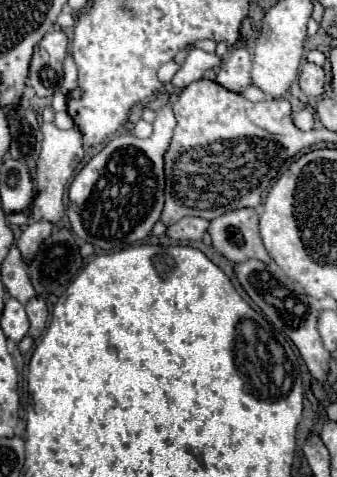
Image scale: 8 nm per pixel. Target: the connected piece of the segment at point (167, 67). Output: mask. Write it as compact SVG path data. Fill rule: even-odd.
M176 62L164 64L164 66L160 68L160 72L158 72L158 78L160 78L164 84L168 84L168 82L172 80L172 76L178 72L178 68L180 68L180 64L176 64Z

